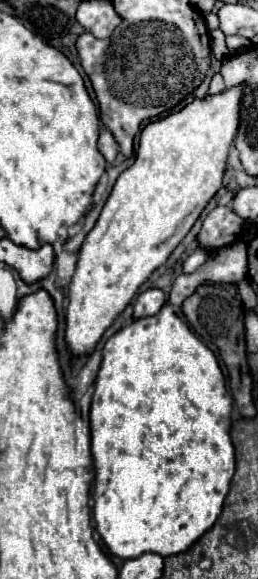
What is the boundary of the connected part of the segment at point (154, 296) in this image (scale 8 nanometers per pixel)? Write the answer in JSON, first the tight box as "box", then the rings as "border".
{"box":[134,288,164,318],"border":[[[150,288],[146,292],[142,292],[136,302],[134,302],[134,318],[146,318],[146,316],[154,316],[160,312],[160,308],[164,306],[164,292],[158,288]]]}

